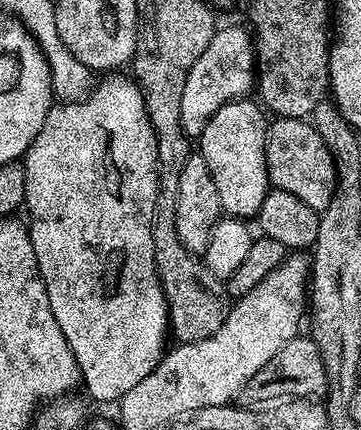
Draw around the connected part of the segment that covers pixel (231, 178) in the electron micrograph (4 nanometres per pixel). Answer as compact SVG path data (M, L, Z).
M253 98L233 99L228 105L221 107L212 115L197 140L197 150L204 157L204 161L208 161L212 181L216 181L216 191L220 193L220 205L227 216L247 221L253 220L258 214L260 205L264 205L264 197L272 189L270 178L266 172L267 126L267 112Z

